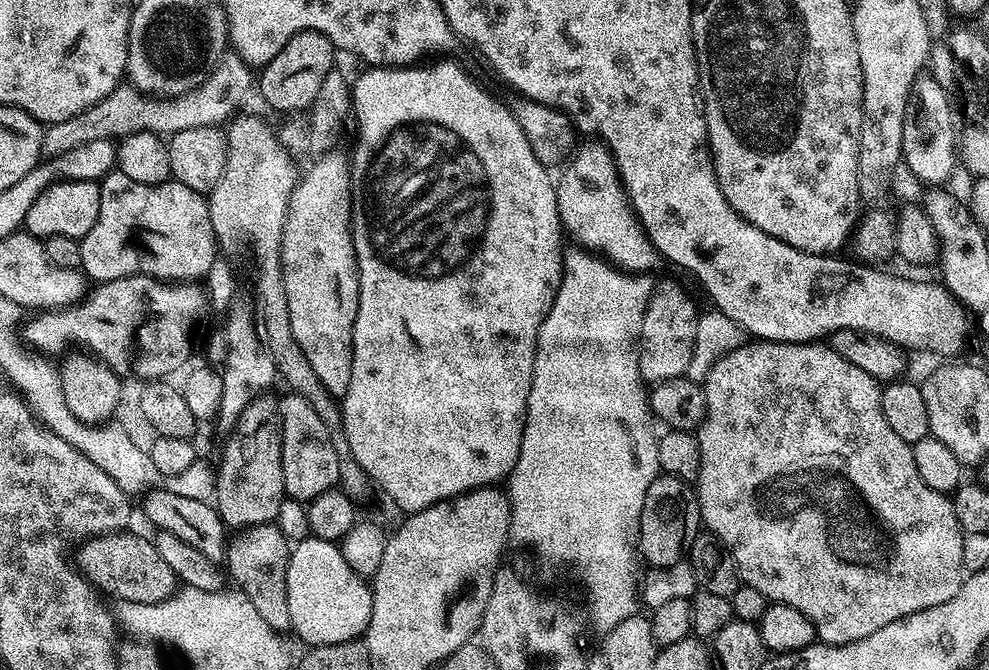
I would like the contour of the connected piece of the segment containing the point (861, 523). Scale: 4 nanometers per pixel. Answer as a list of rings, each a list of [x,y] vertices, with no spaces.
[[[753,339],[751,342],[744,343],[738,350],[718,358],[718,362],[714,362],[714,366],[709,368],[707,376],[703,377],[702,387],[706,394],[708,414],[698,429],[700,473],[694,484],[696,498],[700,501],[700,519],[703,527],[707,531],[714,533],[726,546],[726,550],[734,558],[736,569],[740,571],[740,578],[743,583],[754,586],[754,590],[762,590],[762,594],[769,602],[794,606],[794,610],[802,610],[802,614],[806,614],[806,618],[810,618],[817,637],[826,644],[849,644],[850,642],[858,642],[862,638],[870,638],[870,634],[882,630],[884,626],[890,626],[891,623],[896,623],[907,616],[928,611],[936,606],[942,606],[946,602],[950,602],[950,598],[954,598],[960,593],[966,579],[964,539],[962,538],[962,530],[958,526],[958,518],[954,514],[952,501],[945,493],[938,490],[930,490],[930,486],[926,486],[926,482],[922,482],[922,478],[918,478],[918,469],[914,466],[912,446],[902,442],[902,438],[898,438],[898,434],[894,434],[894,430],[890,430],[890,425],[886,423],[886,414],[882,414],[881,385],[873,376],[866,374],[866,370],[858,370],[858,366],[854,366],[851,362],[846,362],[846,358],[842,358],[842,354],[838,354],[824,342],[787,344],[777,340]]]

